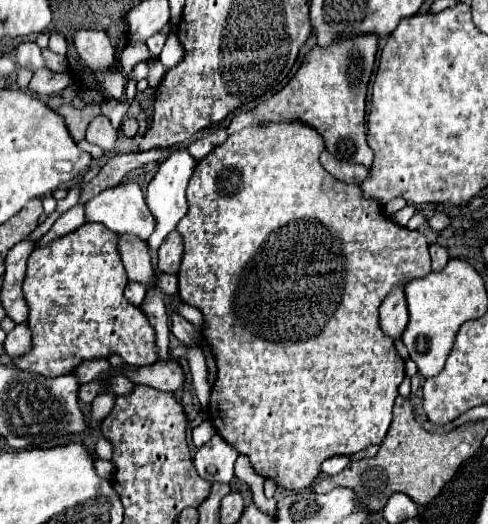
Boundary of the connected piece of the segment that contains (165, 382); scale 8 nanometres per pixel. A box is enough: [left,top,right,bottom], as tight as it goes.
[124,360,184,392]

